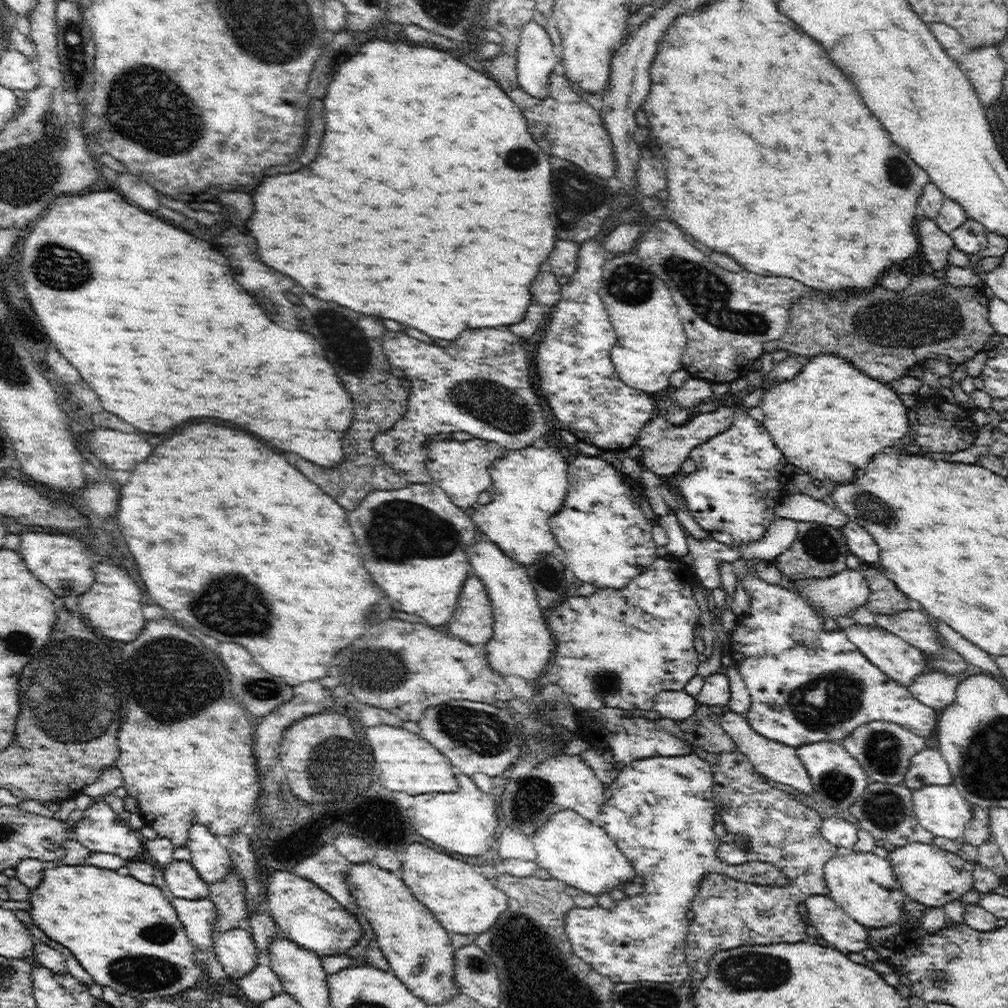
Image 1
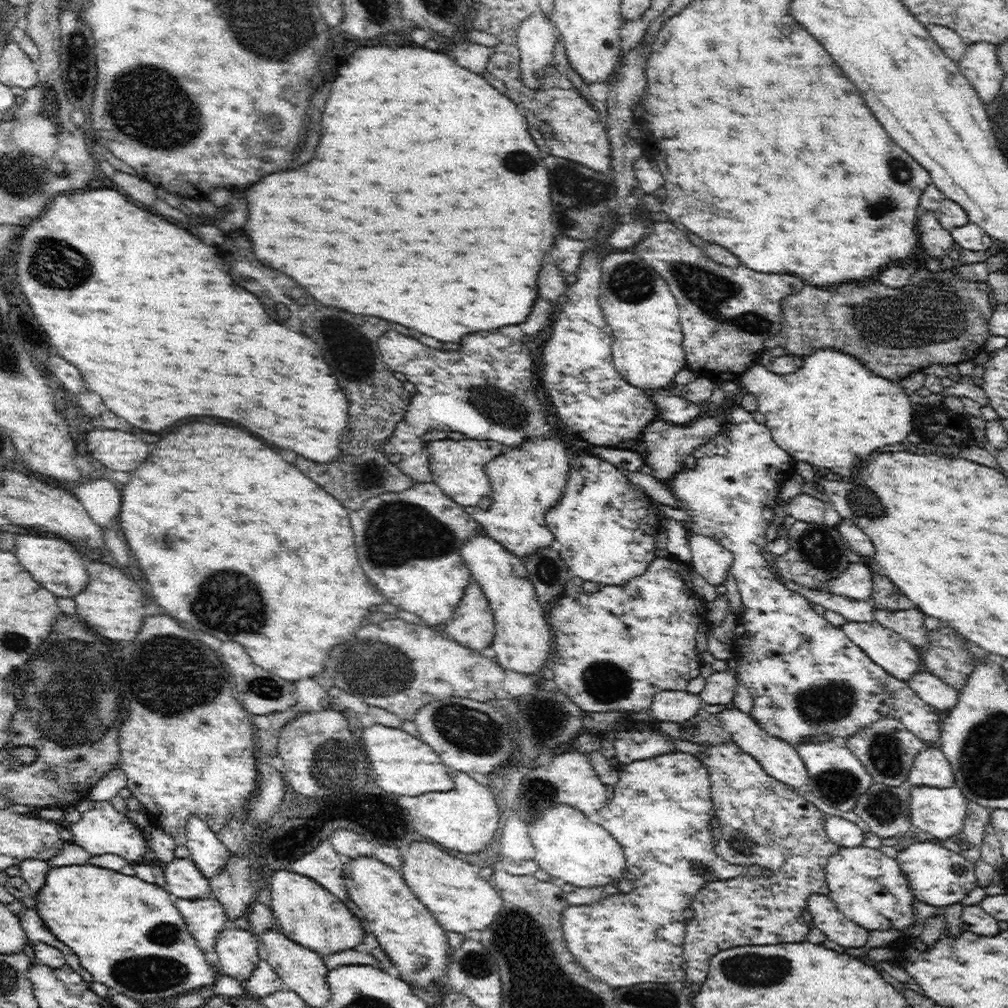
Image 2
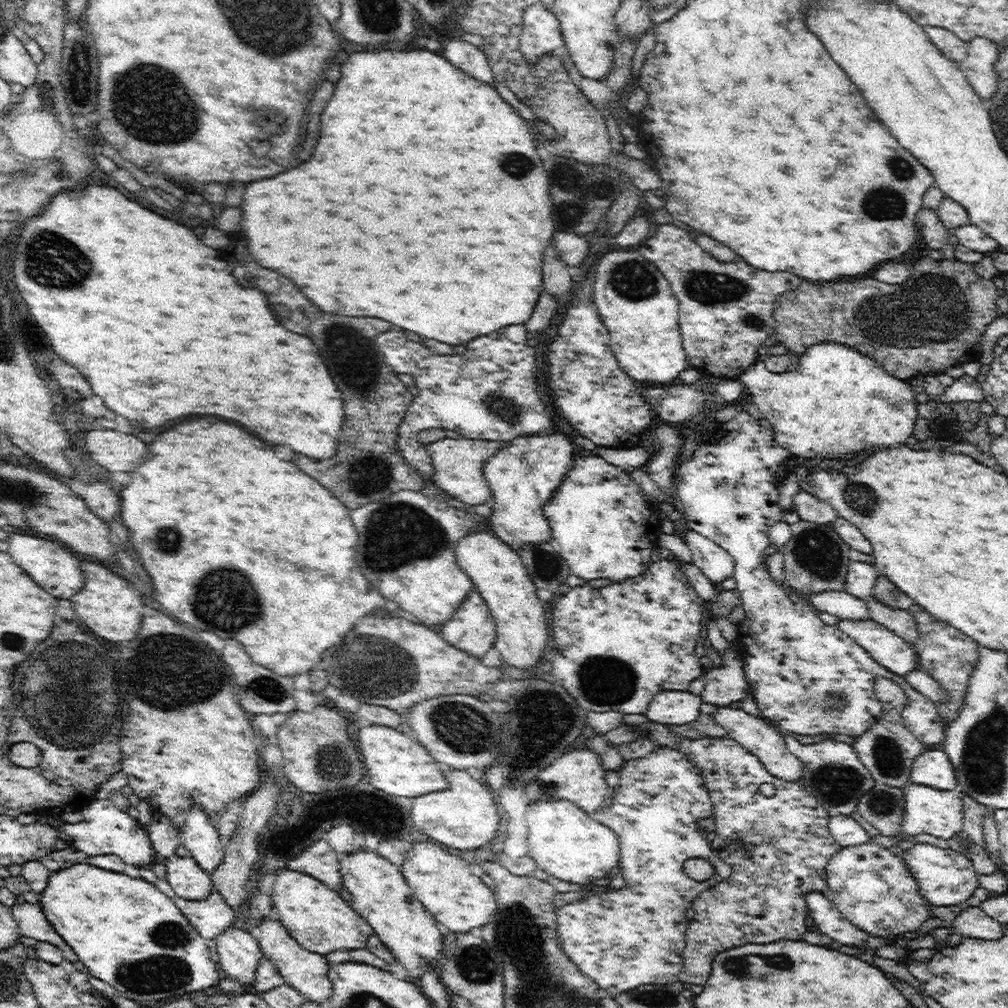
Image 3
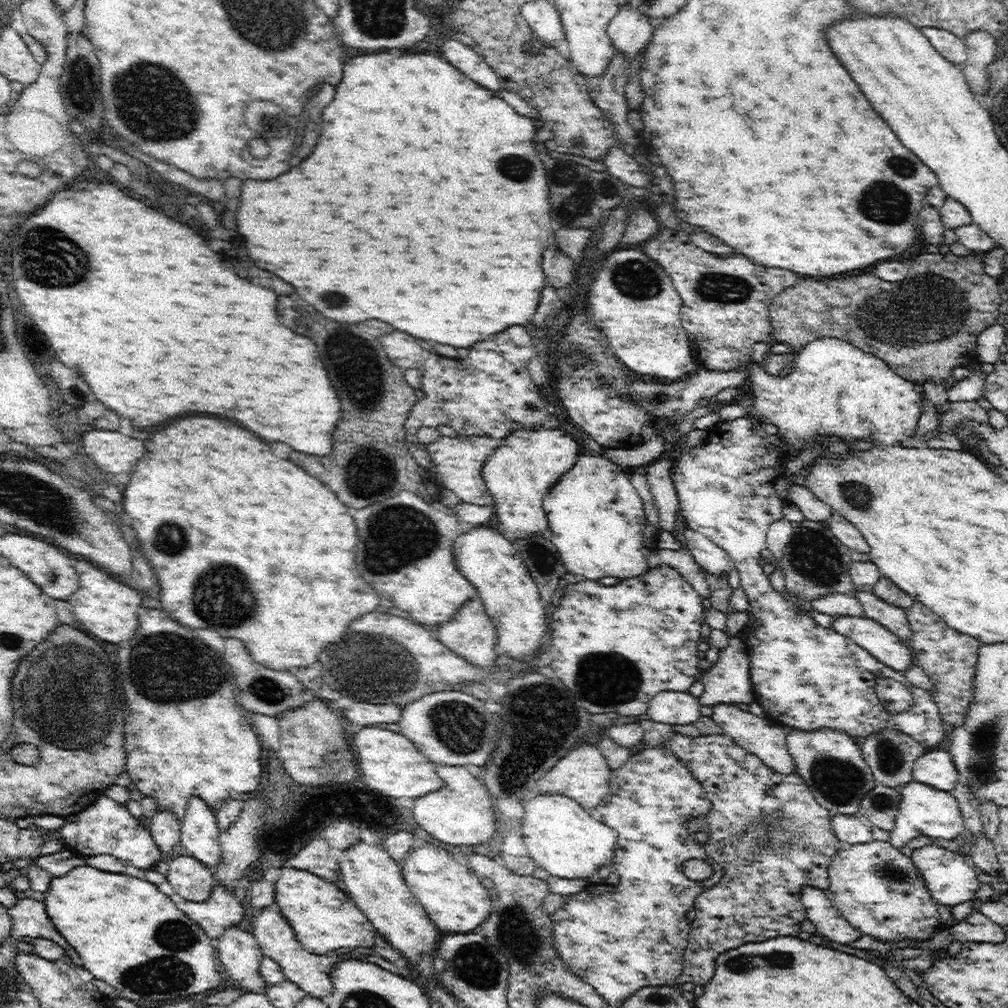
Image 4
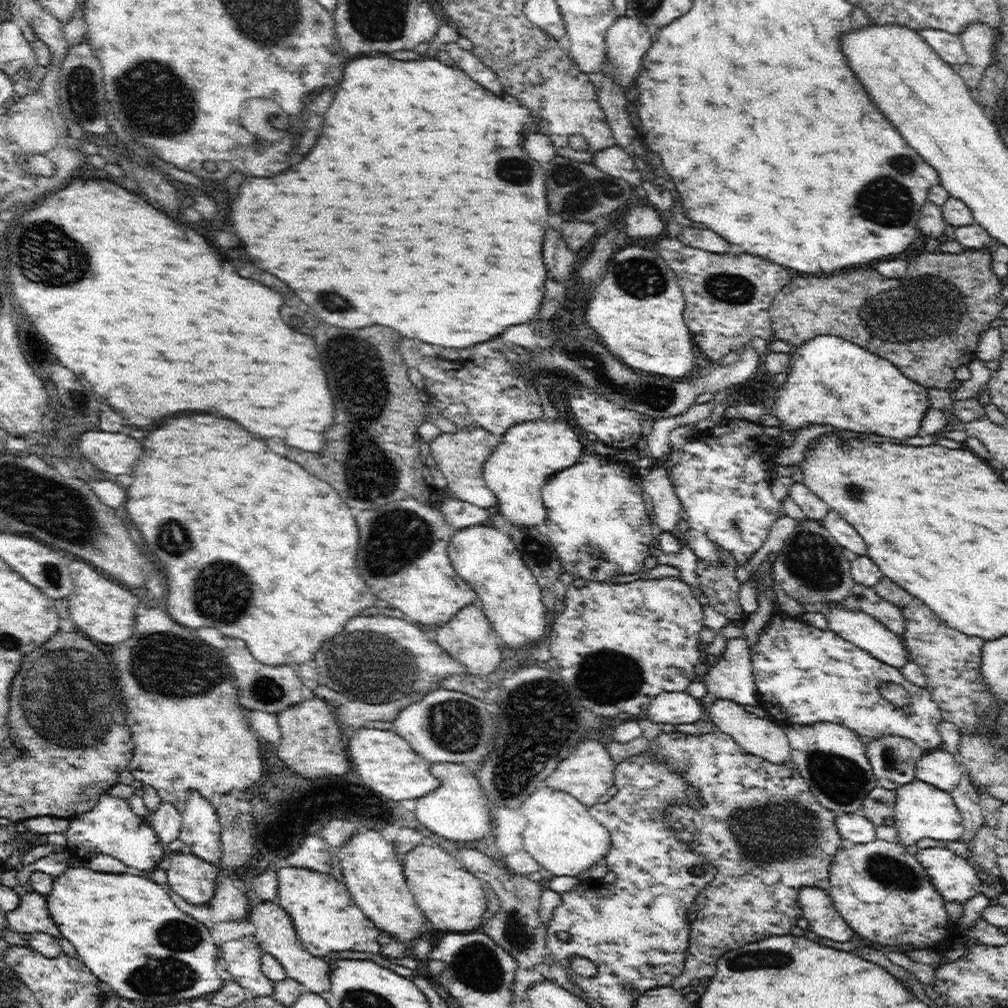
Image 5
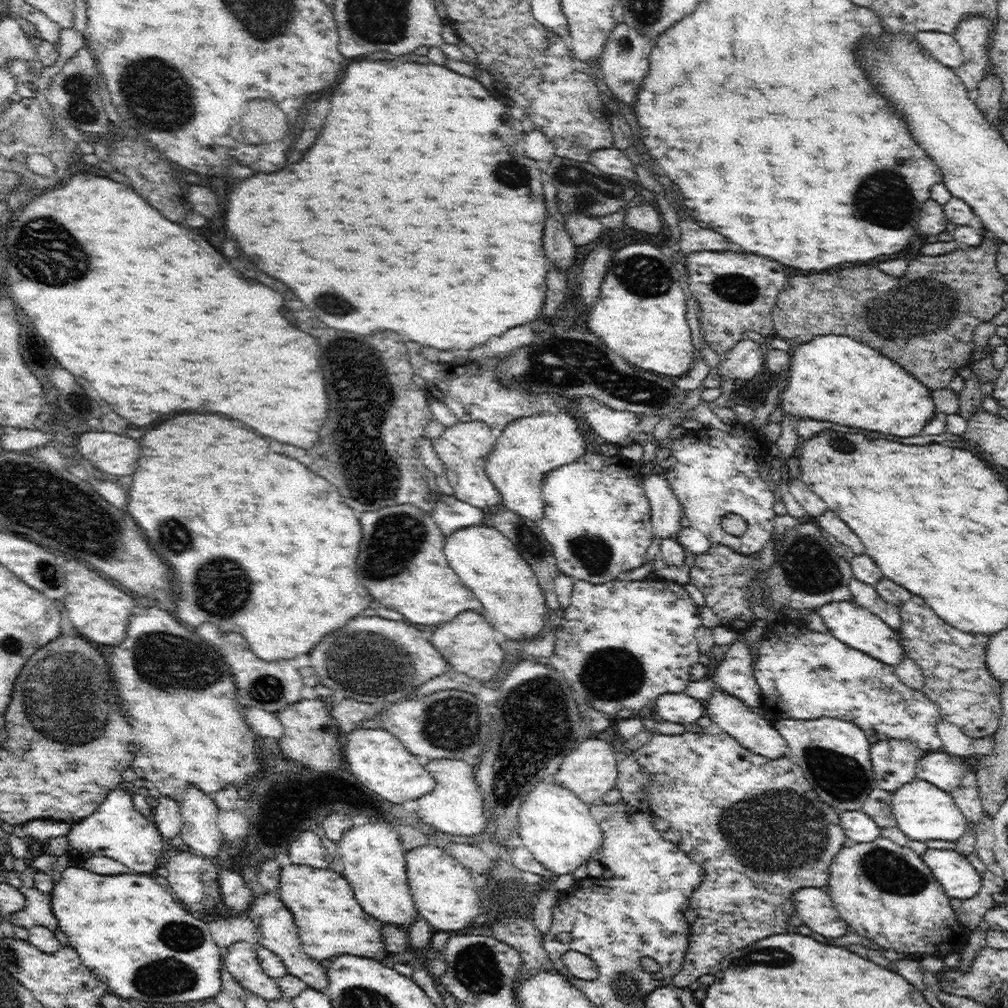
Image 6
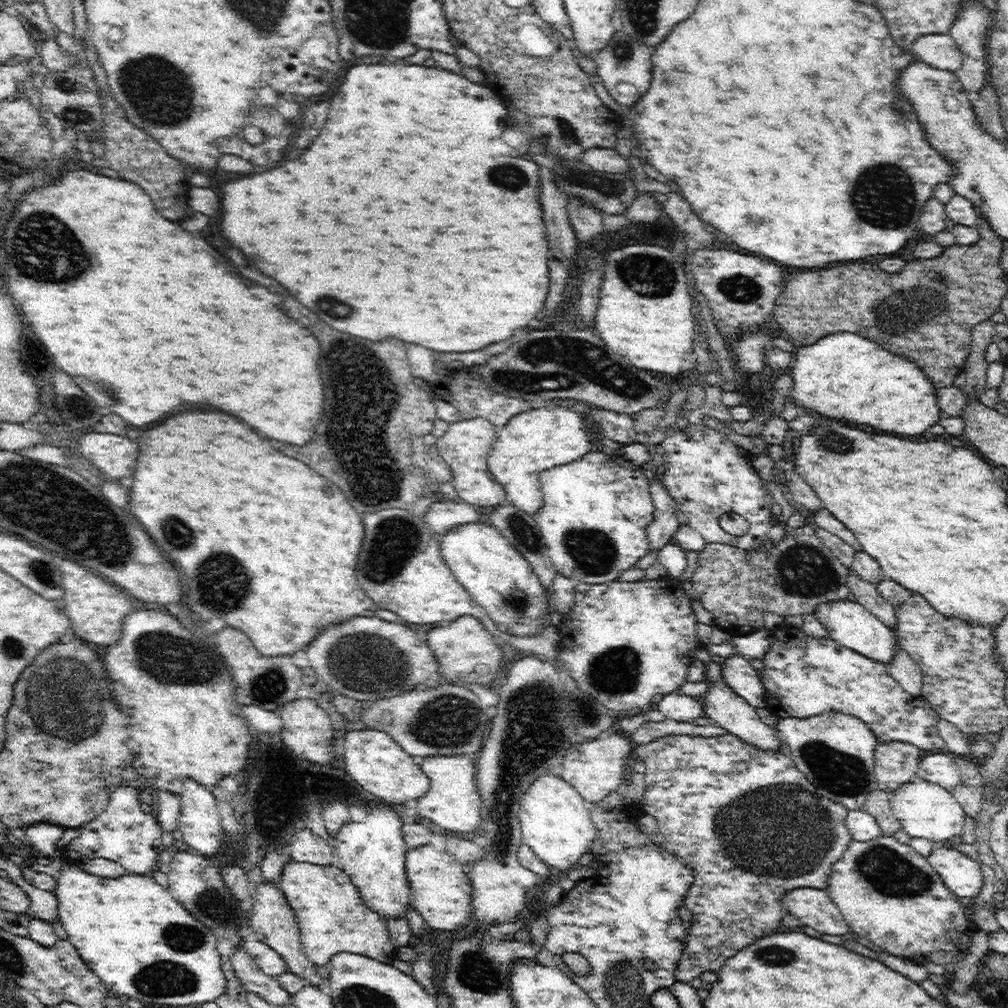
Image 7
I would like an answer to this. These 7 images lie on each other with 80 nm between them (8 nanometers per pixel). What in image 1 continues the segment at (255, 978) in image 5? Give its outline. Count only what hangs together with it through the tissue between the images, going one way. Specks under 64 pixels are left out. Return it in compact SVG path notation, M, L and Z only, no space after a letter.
M240 927L221 932L213 941L213 947L223 971L232 980L242 978L256 968L259 952L250 929Z

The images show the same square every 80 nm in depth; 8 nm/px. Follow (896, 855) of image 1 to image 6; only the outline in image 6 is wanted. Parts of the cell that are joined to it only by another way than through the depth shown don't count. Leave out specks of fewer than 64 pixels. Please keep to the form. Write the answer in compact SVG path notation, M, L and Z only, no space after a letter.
M928 848L921 857L932 869L946 896L951 899L964 900L973 897L980 890L980 874L964 855L954 849Z

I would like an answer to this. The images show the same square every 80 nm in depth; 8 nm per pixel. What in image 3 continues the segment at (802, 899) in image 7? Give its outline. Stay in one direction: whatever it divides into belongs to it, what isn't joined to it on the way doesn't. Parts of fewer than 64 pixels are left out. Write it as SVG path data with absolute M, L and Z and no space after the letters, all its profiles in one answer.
M809 892L805 896L808 905L809 915L812 916L820 928L820 932L828 934L830 938L850 944L851 946L868 946L873 940L868 932L850 924L840 916L840 911L830 899L828 893Z

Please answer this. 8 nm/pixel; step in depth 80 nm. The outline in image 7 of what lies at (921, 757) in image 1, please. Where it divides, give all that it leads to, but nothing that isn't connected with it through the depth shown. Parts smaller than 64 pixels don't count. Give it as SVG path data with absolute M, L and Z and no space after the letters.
M948 752L925 755L917 766L917 775L951 791L962 780L956 756Z

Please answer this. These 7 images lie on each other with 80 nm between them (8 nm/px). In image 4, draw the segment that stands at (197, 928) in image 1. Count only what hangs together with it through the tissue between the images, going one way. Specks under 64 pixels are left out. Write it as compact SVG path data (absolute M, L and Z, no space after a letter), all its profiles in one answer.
M165 880L160 888L162 892L170 892L168 896L175 905L185 912L194 922L200 924L208 937L219 937L228 927L236 926L244 918L249 918L239 901L224 885L215 882L210 896L204 902L188 901L174 892Z

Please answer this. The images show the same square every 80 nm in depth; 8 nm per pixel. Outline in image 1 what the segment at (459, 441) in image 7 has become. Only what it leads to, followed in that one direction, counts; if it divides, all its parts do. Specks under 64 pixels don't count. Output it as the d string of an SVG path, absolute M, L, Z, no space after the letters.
M474 437L466 442L458 442L455 439L432 441L427 446L427 467L429 468L432 482L437 484L456 506L466 510L469 506L478 502L478 496L480 496L481 492L491 489L493 480L489 473L489 467L496 459L504 458L508 453L509 450L498 443Z

